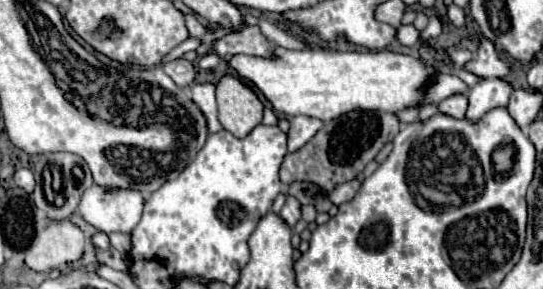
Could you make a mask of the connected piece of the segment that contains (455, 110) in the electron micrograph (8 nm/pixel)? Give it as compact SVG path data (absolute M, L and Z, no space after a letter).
M451 95L447 99L443 99L439 103L439 111L445 113L445 115L451 115L455 119L463 119L465 117L465 111L467 111L467 95Z

